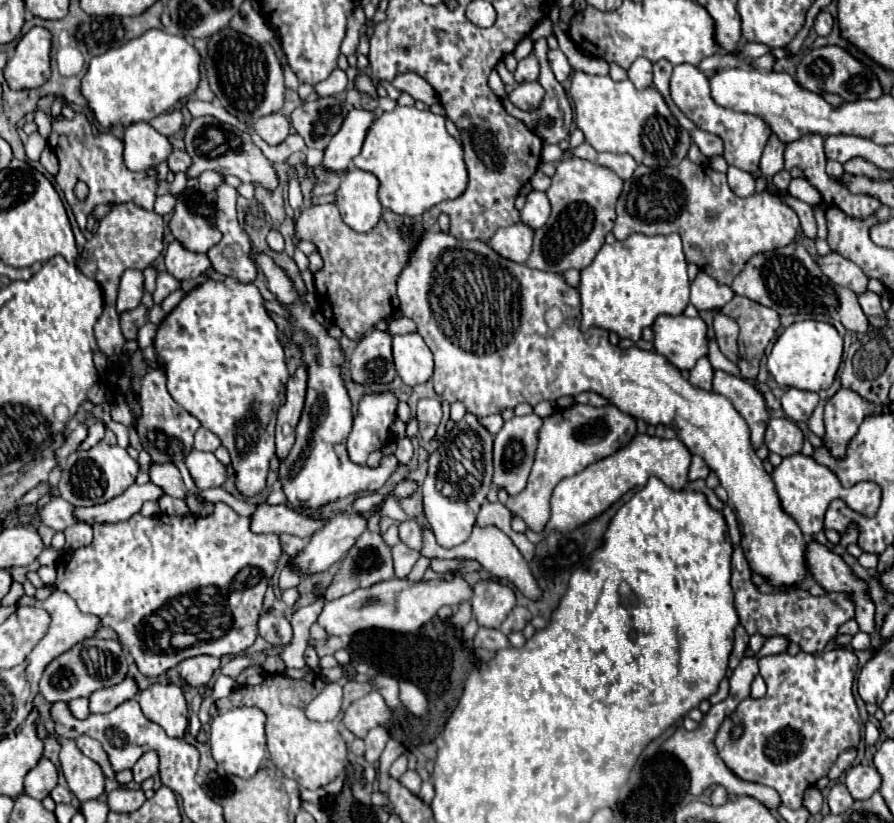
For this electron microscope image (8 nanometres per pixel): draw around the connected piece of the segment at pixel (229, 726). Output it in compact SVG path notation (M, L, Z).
M234 708L220 712L210 726L210 752L216 764L220 764L228 774L240 778L252 778L266 756L264 724L266 714L258 708Z

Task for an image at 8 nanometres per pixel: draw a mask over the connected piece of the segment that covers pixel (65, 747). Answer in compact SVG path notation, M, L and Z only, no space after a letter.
M74 740L62 744L60 750L60 768L66 776L66 782L74 796L84 804L86 800L100 798L104 794L104 772L96 762L80 752Z

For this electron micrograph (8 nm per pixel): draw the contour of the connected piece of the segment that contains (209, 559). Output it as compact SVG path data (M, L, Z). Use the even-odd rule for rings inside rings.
M224 502L214 504L214 514L204 516L204 518L202 516L168 516L168 514L146 518L142 514L134 514L126 522L96 524L94 526L94 540L92 540L90 546L78 548L72 554L66 552L66 556L62 554L62 558L56 562L56 570L58 570L56 588L64 590L66 594L70 594L84 614L96 614L102 620L102 626L110 626L118 634L120 644L136 660L140 672L146 674L146 676L160 676L166 670L170 670L172 666L180 664L184 658L198 656L198 654L210 654L210 656L216 656L216 658L238 656L238 654L246 652L254 644L254 640L256 640L256 618L264 610L264 594L266 594L270 578L276 572L278 558L282 554L280 542L278 542L276 534L254 534L254 532L250 532L248 524L250 524L248 518L238 516Z

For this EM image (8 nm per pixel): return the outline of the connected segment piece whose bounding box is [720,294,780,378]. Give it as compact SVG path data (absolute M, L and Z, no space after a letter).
M736 294L732 302L720 308L720 312L728 314L740 326L738 368L744 378L754 378L758 374L758 364L764 356L764 350L780 326L776 310L760 306L758 302Z

